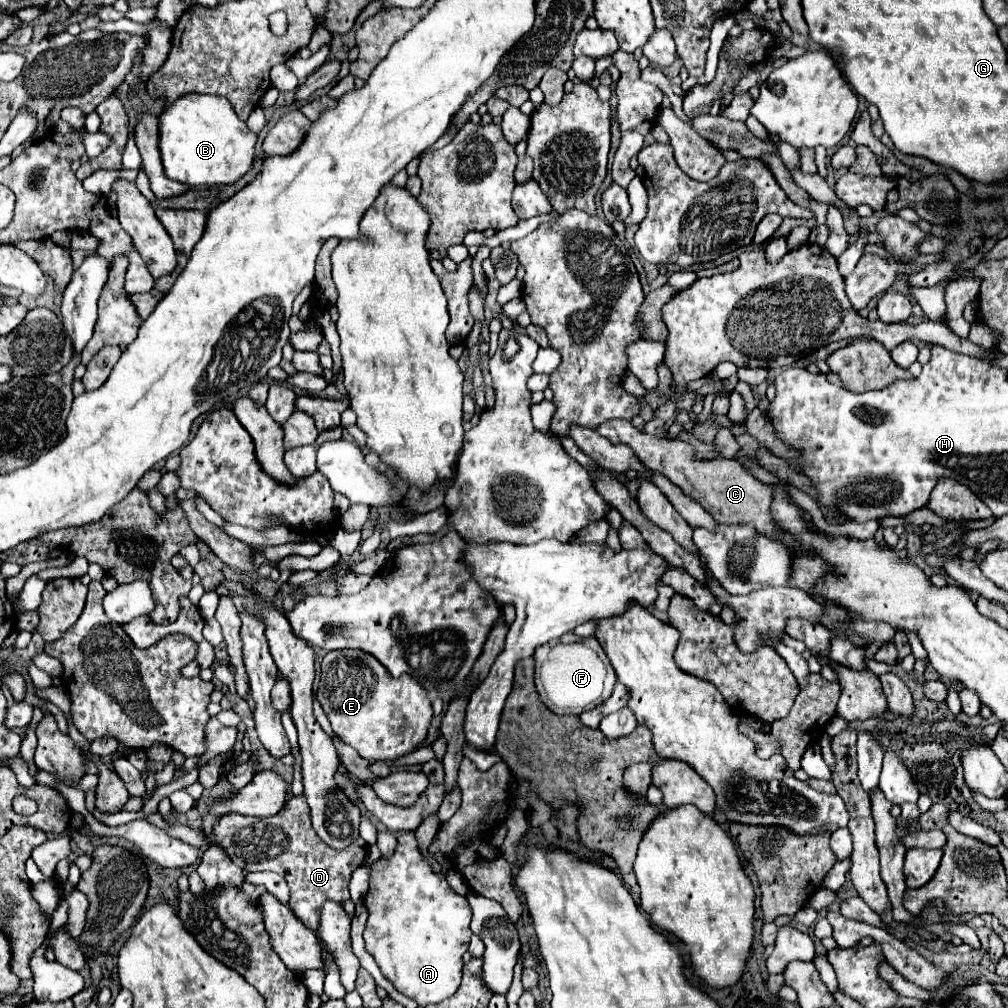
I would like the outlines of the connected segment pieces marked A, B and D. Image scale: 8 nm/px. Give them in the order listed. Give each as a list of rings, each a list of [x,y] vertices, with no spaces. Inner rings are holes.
[[[404,833],[398,837],[398,847],[390,861],[378,859],[372,877],[370,889],[364,899],[368,909],[368,923],[364,929],[366,951],[376,959],[382,975],[394,983],[394,987],[404,993],[406,997],[414,999],[420,1007],[430,1003],[440,1003],[452,997],[462,979],[462,955],[468,951],[470,945],[470,919],[472,911],[466,897],[454,893],[446,883],[444,875],[438,877],[430,865],[426,865],[424,857],[418,851],[418,843],[414,833]]]
[[[186,93],[164,105],[158,113],[160,155],[166,175],[172,181],[196,187],[232,185],[254,161],[256,133],[240,121],[226,97]]]
[[[294,795],[282,813],[274,817],[248,817],[248,815],[238,815],[238,813],[228,813],[222,815],[220,821],[214,825],[210,835],[204,835],[204,831],[194,831],[188,825],[178,825],[178,823],[166,823],[164,829],[168,835],[178,837],[186,841],[188,845],[200,847],[206,843],[218,843],[226,849],[230,859],[240,865],[244,871],[276,871],[282,875],[290,887],[290,909],[294,915],[306,923],[310,931],[316,933],[320,947],[322,947],[322,961],[324,961],[324,973],[326,973],[326,983],[324,983],[324,993],[330,999],[344,999],[344,987],[340,983],[340,969],[336,965],[334,955],[326,947],[326,943],[318,935],[320,927],[320,907],[330,899],[336,903],[346,903],[350,899],[350,875],[354,869],[364,865],[368,845],[364,843],[362,837],[356,837],[352,845],[348,845],[342,851],[330,849],[312,829],[310,821],[310,807],[306,803],[304,795]]]

